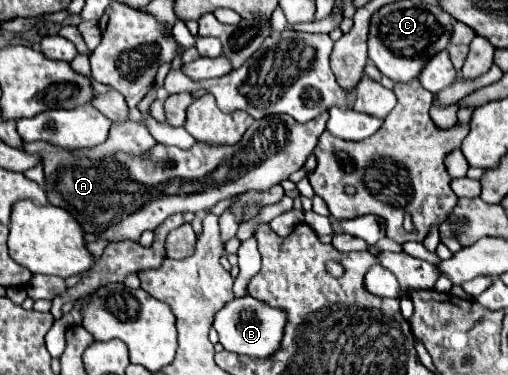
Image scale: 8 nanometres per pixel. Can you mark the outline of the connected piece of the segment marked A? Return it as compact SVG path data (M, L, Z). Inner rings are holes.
M328 111L308 123L296 123L288 115L264 117L252 121L236 145L194 143L184 151L158 143L152 147L152 163L148 163L146 157L126 153L90 161L40 141L24 143L24 149L44 157L44 191L50 205L72 213L80 227L98 239L110 243L124 239L138 241L144 231L154 231L174 213L208 211L222 199L252 189L268 189L288 179L288 175L298 171L312 155L318 137L326 129L326 121ZM164 161L172 161L172 167L166 167Z

